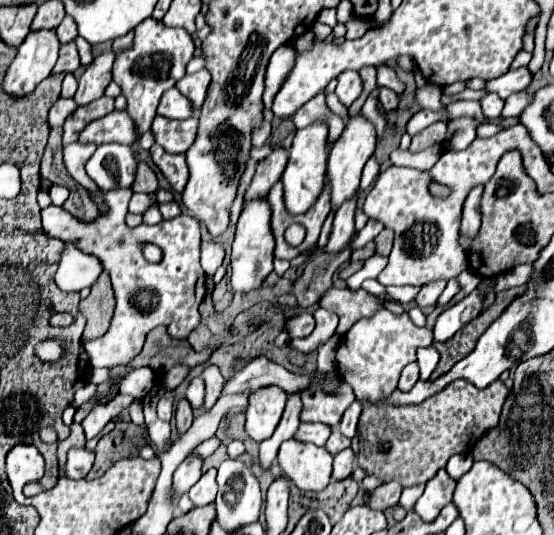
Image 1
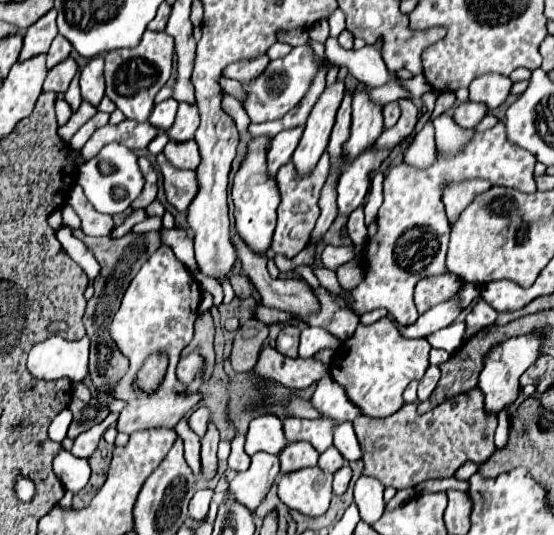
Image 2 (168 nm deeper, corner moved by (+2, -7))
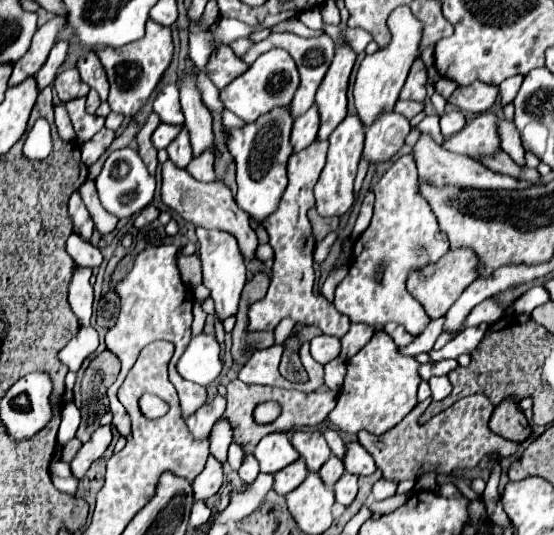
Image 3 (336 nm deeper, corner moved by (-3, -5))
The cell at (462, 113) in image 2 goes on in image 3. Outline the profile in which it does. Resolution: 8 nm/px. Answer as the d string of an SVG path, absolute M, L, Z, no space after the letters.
M448 110L442 118L440 118L440 132L444 138L460 132L464 128L466 120L464 120L464 114L462 112L454 112L454 110Z

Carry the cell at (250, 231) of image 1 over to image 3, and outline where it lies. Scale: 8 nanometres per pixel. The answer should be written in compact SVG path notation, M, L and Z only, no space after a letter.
M278 106L262 114L256 122L244 124L242 128L224 128L226 148L236 162L236 182L238 182L236 204L240 204L240 208L258 222L262 222L268 216L268 212L274 212L278 200L286 190L288 184L286 166L288 166L288 158L294 152L290 144L292 124L294 118L290 114L290 108Z

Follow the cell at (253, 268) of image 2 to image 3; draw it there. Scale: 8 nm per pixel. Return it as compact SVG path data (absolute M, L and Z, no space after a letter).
M166 160L162 164L162 202L168 208L172 208L174 212L178 212L186 222L192 222L194 226L204 226L204 228L216 228L216 230L230 232L238 240L242 256L248 258L248 260L256 260L254 250L258 246L258 238L248 224L248 214L238 208L238 204L232 198L230 188L224 182L220 182L220 180L198 182L186 170L180 170L178 166L170 164L170 160Z

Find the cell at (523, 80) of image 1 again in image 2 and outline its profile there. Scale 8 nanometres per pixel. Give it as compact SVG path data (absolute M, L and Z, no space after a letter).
M485 74L481 78L475 78L469 86L469 100L471 102L485 102L489 110L495 110L501 106L507 96L511 94L513 82L507 76L501 74Z

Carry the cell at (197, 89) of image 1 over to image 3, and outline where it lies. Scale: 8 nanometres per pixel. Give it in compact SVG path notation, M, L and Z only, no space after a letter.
M184 128L184 132L182 132L182 136L178 136L178 140L174 140L174 144L170 144L168 156L170 156L170 160L172 160L178 168L186 168L188 162L192 160L190 138L186 136L186 128Z

